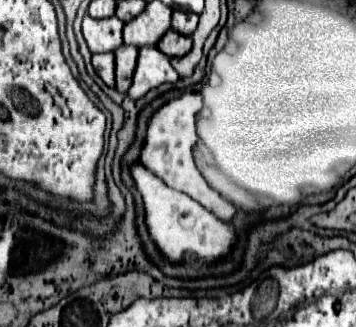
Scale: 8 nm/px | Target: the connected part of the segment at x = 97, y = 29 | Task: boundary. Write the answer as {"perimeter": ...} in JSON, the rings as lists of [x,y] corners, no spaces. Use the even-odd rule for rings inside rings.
{"perimeter":[[[84,16],[82,22],[82,34],[92,54],[98,52],[114,52],[118,46],[122,46],[122,26],[124,22],[116,16],[94,20],[90,16]]]}

